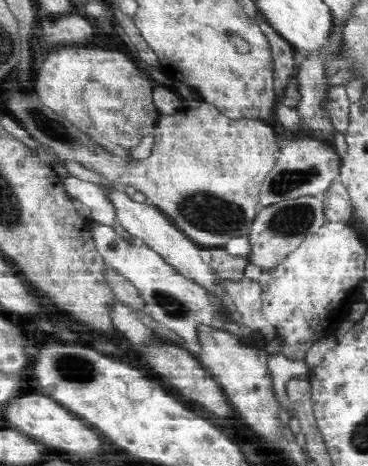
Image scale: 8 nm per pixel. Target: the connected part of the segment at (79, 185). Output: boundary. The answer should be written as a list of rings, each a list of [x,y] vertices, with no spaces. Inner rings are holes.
[[[69,175],[63,181],[65,193],[71,201],[81,201],[89,211],[94,222],[105,225],[116,223],[115,208],[105,197],[99,184]]]

